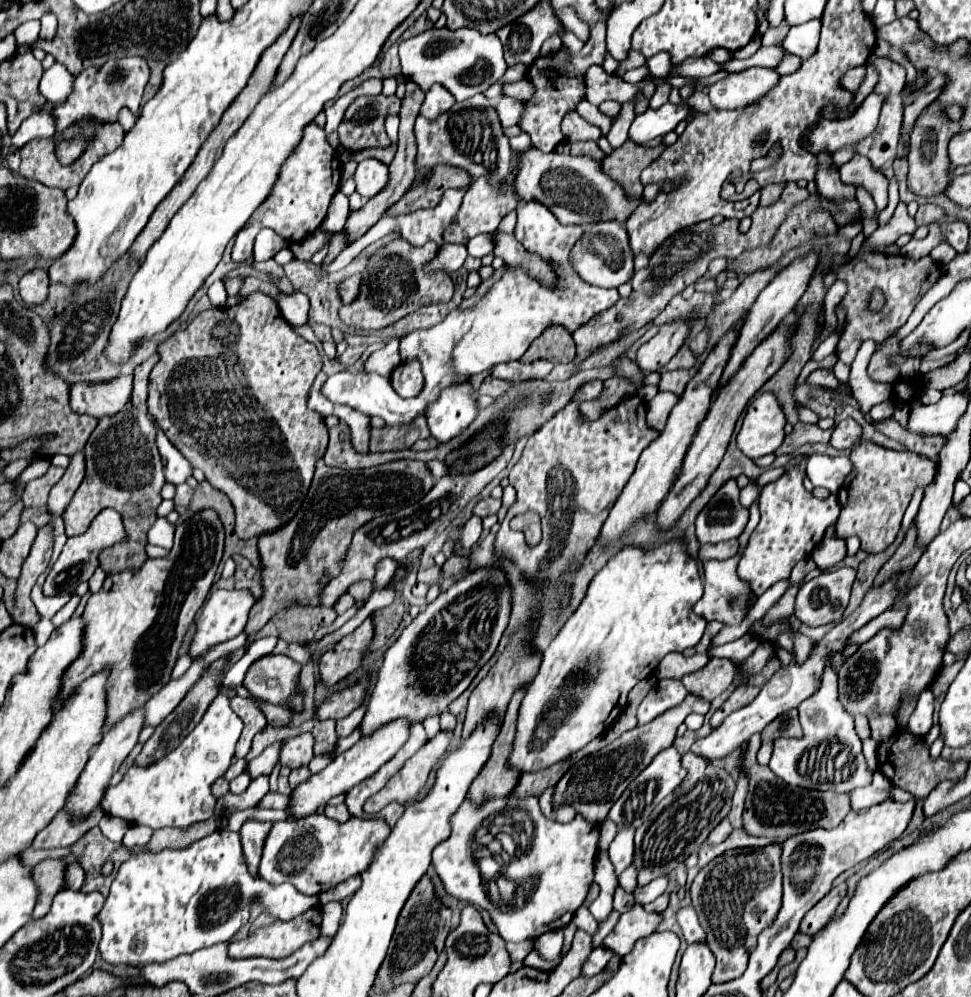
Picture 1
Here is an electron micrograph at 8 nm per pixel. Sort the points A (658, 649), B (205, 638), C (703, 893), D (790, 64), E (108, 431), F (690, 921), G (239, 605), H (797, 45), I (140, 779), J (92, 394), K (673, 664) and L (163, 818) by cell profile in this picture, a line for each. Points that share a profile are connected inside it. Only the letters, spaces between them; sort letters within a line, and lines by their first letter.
A
B G
C
D
E
F
H
I L
J
K

